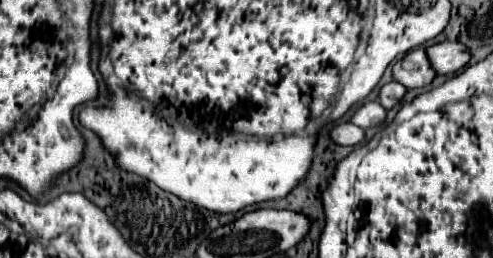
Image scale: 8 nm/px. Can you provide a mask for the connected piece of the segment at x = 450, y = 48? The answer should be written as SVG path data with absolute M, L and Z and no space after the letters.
M445 41L427 47L431 67L437 75L453 75L471 61L471 51L463 43Z

